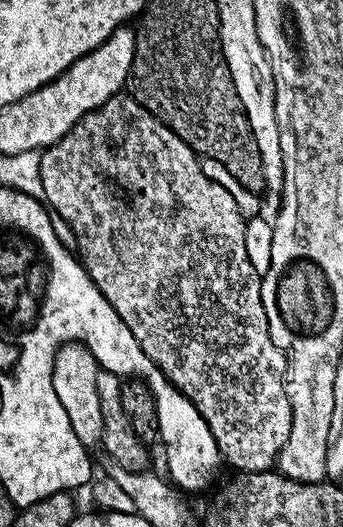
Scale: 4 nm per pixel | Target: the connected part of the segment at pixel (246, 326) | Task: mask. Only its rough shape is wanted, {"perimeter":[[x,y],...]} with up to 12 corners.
{"perimeter":[[126,92],[39,153],[89,278],[269,471],[292,411],[246,218]]}

